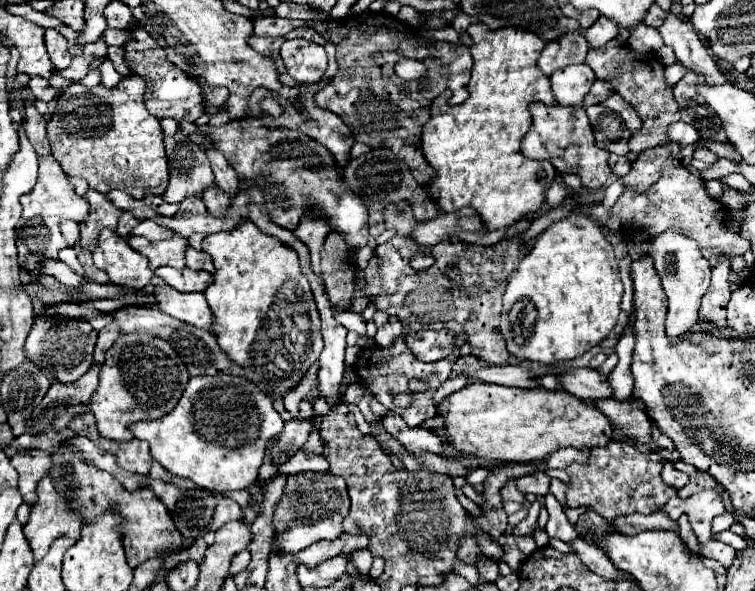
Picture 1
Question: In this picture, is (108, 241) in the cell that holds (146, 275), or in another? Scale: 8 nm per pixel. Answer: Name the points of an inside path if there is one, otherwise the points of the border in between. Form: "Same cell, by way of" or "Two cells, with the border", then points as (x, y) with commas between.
Same cell, by way of (131, 260)

